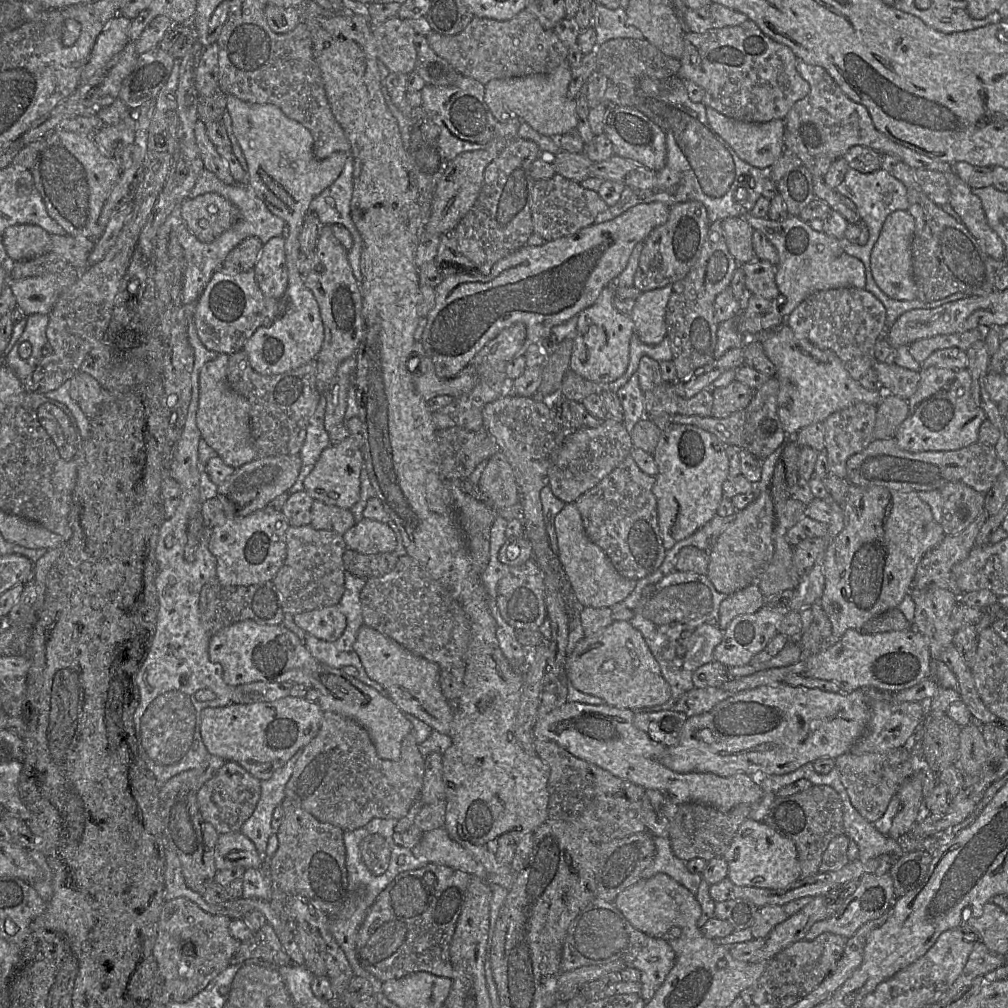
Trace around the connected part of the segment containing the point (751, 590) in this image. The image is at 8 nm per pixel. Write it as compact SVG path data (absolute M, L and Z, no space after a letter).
M756 582L736 591L724 599L719 608L719 625L724 631L737 616L752 614L764 606L765 596Z

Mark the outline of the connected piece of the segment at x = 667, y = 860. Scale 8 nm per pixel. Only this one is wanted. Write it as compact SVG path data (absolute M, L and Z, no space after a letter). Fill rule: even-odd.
M655 836L654 842L656 846L654 861L642 872L641 879L664 873L696 895L702 875L691 873L687 869L686 862L675 856L668 837Z

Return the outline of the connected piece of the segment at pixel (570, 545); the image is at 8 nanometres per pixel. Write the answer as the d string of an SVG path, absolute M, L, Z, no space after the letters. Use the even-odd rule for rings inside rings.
M575 502L565 504L555 516L554 526L558 543L558 559L570 582L575 599L582 606L610 608L623 601L635 589L637 581L622 576L606 553L588 538Z

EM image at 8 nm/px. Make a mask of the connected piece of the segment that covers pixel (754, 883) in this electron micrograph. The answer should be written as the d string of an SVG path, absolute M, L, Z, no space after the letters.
M747 818L738 828L723 854L728 864L727 877L737 886L782 889L801 877L798 852L794 842L763 821Z

